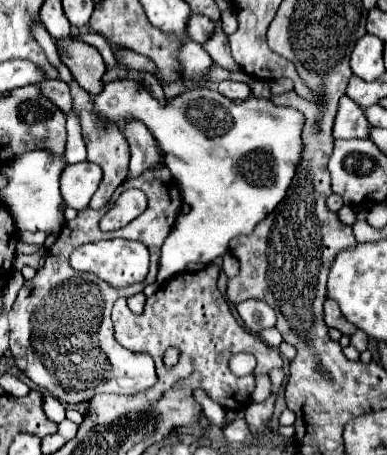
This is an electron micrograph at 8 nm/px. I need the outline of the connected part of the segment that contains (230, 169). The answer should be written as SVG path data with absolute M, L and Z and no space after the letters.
M116 79L106 83L102 93L94 97L92 111L98 115L100 125L104 127L110 123L124 129L126 121L140 119L156 139L158 147L164 151L164 161L176 179L183 203L190 205L190 213L176 219L174 229L162 245L158 283L186 271L190 263L210 265L228 253L228 243L232 237L252 233L254 225L284 199L302 151L302 113L290 107L276 107L270 99L256 99L254 95L250 95L246 101L228 101L210 87L194 87L162 105L142 83L132 79Z

